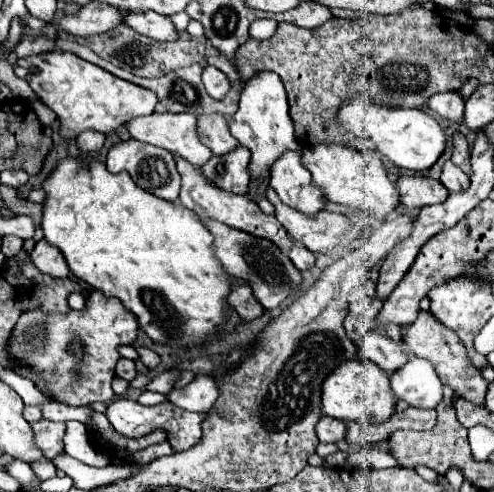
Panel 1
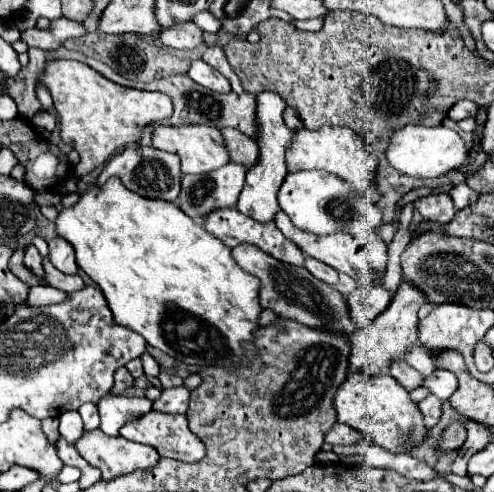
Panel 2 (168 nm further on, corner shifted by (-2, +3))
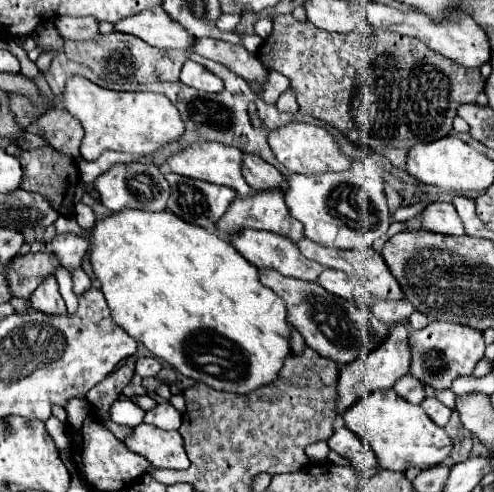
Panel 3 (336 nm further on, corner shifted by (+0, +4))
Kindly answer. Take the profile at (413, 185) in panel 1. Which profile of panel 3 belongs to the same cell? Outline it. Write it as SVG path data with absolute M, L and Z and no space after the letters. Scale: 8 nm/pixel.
M429 203L421 213L423 229L443 235L465 235L463 223L451 203Z

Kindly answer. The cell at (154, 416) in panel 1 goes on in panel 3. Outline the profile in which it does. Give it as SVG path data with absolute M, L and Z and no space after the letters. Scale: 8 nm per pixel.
M141 423L125 437L125 445L135 453L145 455L155 469L187 469L191 465L179 431L165 431Z

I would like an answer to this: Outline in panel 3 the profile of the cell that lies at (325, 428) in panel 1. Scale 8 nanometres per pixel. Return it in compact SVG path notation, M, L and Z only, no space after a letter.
M337 427L327 443L333 451L347 457L361 473L375 473L377 457L357 433L351 433L347 427Z

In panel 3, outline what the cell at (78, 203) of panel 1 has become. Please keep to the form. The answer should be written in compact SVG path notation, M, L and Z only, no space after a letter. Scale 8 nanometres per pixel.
M121 209L119 213L97 219L91 229L83 229L75 215L61 215L55 227L57 234L77 233L89 243L89 261L101 281L113 321L155 357L167 361L185 377L221 391L243 395L275 381L283 367L283 357L289 353L285 305L269 287L259 283L257 269L229 241L199 225L189 225L171 211Z

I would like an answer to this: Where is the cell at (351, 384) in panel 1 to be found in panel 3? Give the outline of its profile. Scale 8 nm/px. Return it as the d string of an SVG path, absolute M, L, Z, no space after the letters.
M393 389L375 391L369 393L367 397L361 397L341 417L347 429L351 429L369 443L369 447L377 455L379 465L385 469L393 471L407 471L409 467L429 469L439 465L451 453L449 435L433 421L429 421L421 405L405 401Z

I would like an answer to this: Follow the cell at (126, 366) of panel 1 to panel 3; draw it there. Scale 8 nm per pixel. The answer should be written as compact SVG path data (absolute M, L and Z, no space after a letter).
M143 357L143 359L137 359L135 363L135 373L139 377L155 377L159 369L161 369L161 363L155 357Z

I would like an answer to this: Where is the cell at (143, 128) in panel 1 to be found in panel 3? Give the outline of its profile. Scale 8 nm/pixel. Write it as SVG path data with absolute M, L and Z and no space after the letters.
M219 141L195 143L177 155L167 159L167 165L173 173L185 175L191 179L203 179L219 185L233 187L237 195L245 197L247 193L255 193L241 177L239 169L239 149L231 145L223 145Z

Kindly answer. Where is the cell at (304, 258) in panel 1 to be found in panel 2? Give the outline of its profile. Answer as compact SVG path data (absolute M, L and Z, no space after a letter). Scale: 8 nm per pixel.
M307 258L307 260L305 260L305 268L307 268L315 278L319 278L319 280L331 284L331 286L335 286L335 284L339 282L339 272L333 270L331 266L315 260L315 258Z

